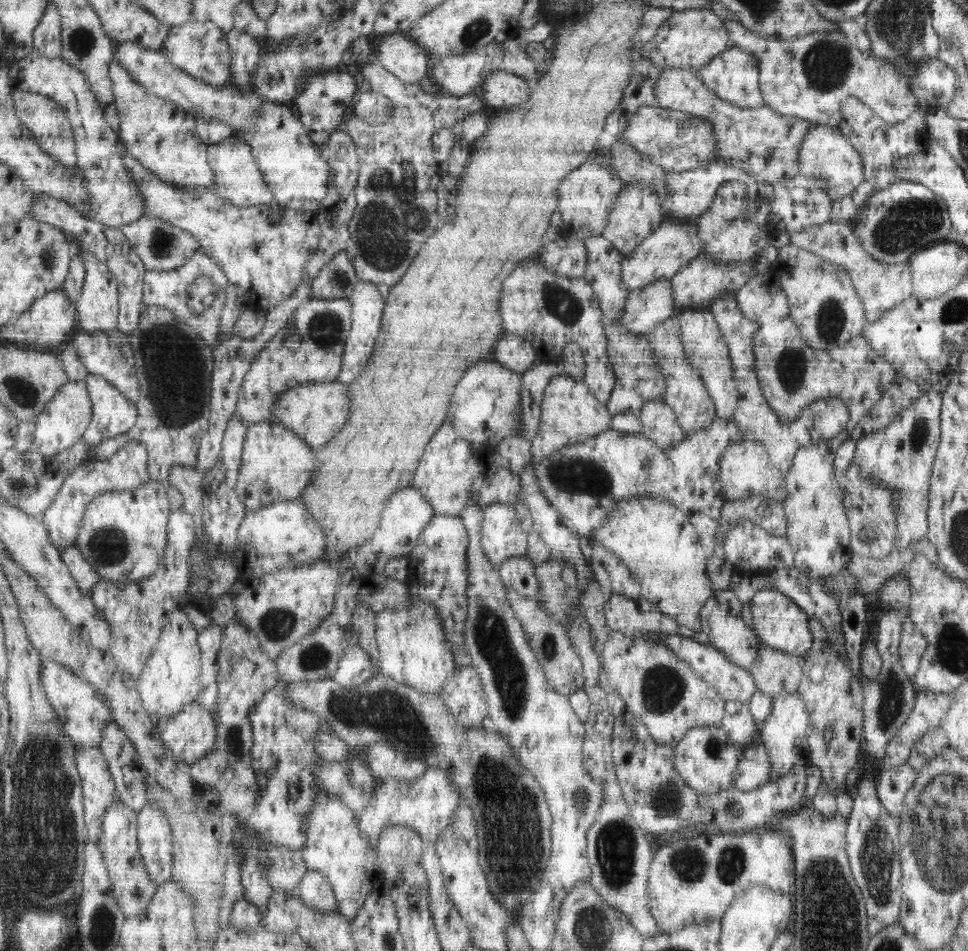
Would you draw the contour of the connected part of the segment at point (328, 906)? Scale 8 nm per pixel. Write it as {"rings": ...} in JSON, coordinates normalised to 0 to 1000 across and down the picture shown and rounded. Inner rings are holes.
{"rings":[[[319,915],[311,922],[303,940],[315,953],[333,959],[353,960],[351,959],[351,954],[349,947],[347,947],[347,941],[345,941],[341,926],[331,917]]]}

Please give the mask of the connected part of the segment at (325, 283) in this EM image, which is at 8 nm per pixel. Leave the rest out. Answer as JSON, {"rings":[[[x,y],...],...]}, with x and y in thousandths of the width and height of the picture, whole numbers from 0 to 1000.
{"rings":[[[361,264],[349,265],[324,292],[321,301],[323,312],[332,314],[362,314],[362,309],[370,299]]]}

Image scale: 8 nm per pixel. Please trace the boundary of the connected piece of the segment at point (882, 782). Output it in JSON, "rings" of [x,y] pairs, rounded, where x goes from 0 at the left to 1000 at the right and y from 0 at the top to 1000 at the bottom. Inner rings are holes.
{"rings":[[[937,803],[926,808],[911,808],[907,816],[906,837],[916,858],[925,866],[933,852],[937,834],[946,823],[948,811]]]}

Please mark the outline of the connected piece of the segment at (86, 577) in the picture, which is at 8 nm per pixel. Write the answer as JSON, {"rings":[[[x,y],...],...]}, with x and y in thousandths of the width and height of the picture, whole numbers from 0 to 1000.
{"rings":[[[72,573],[62,580],[64,591],[69,595],[74,608],[79,611],[82,623],[95,629],[95,618],[104,610],[104,606],[91,591],[87,589],[85,581]]]}

